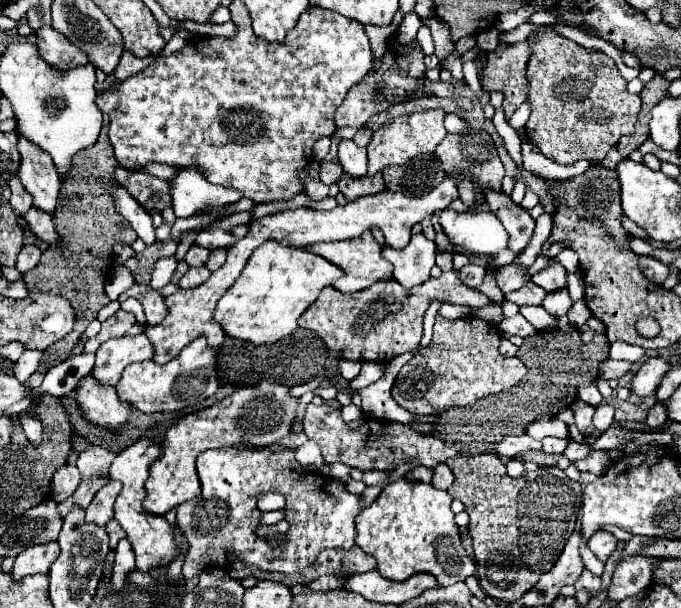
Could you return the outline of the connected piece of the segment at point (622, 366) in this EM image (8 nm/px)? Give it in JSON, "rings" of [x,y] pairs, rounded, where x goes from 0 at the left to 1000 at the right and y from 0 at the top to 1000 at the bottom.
{"rings":[[[893,590],[893,594],[884,594],[884,600],[881,600],[881,620],[893,620],[893,623],[910,623],[925,610],[928,610],[928,597],[925,594]]]}

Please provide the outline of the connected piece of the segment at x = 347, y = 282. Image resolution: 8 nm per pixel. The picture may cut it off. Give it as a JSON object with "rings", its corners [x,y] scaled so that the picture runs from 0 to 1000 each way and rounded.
{"rings":[[[535,380],[529,390],[520,393],[508,393],[508,396],[485,396],[485,400],[458,400],[455,406],[449,403],[446,410],[455,410],[455,416],[464,416],[470,423],[476,423],[479,429],[485,429],[488,436],[499,439],[505,446],[505,456],[490,462],[488,472],[502,479],[502,482],[517,482],[526,475],[537,475],[543,472],[549,462],[567,462],[576,459],[573,456],[573,442],[576,436],[558,419],[561,406],[552,400],[552,393],[546,390],[543,380]]]}

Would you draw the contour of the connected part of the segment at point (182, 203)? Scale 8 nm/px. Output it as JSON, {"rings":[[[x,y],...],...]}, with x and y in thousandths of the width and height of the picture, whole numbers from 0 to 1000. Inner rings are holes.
{"rings":[[[261,278],[253,301],[253,334],[258,357],[282,357],[297,347],[297,337],[341,337],[355,327],[352,314],[308,304],[291,278]]]}

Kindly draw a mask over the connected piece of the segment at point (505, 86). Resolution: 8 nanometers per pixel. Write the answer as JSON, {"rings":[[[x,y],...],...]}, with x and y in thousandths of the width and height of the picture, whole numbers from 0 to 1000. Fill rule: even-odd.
{"rings":[[[772,67],[746,74],[746,77],[734,74],[725,87],[714,87],[708,140],[714,150],[737,150],[740,153],[737,176],[743,186],[743,199],[772,166],[775,94],[778,94],[778,77]]]}

